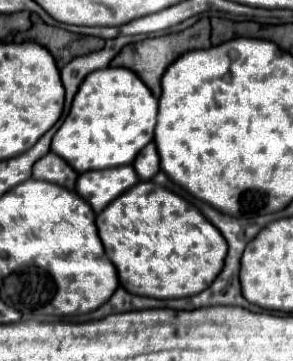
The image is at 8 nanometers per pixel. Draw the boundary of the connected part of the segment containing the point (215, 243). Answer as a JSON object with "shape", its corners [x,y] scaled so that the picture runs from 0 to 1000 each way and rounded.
{"shape":[[[468,504],[440,532],[386,554],[386,565],[372,565],[352,587],[331,593],[331,632],[365,709],[399,742],[413,792],[433,809],[474,820],[509,825],[666,820],[713,798],[713,787],[747,765],[761,720],[775,709],[775,670],[754,654],[754,643],[741,643],[741,632],[727,632],[727,620],[713,620],[713,609],[700,609],[700,598],[686,598],[686,587],[652,560],[529,504]]]}

